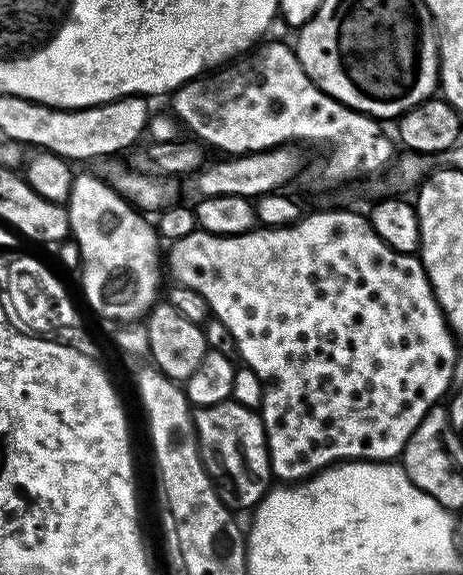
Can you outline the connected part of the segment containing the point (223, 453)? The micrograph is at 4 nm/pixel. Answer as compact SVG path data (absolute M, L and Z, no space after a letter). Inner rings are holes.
M234 399L210 405L202 410L205 412L203 425L201 417L194 418L199 454L203 464L208 473L228 477L227 481L233 489L230 504L234 508L254 508L266 496L271 485L269 479L272 480L273 477L262 416L254 408L246 407ZM201 427L207 429L200 431Z

